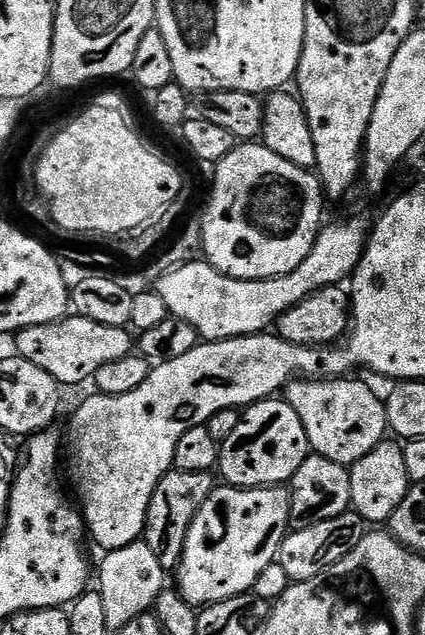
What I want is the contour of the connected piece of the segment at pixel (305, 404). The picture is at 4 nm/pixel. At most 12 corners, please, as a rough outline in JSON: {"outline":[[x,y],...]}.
{"outline":[[344,376],[287,383],[312,451],[348,468],[388,437],[387,408]]}

